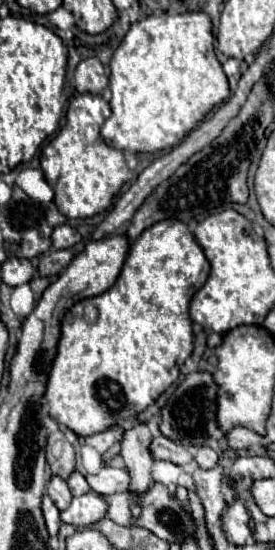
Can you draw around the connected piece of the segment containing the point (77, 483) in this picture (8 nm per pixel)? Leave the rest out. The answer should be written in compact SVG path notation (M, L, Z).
M77 471L67 479L67 485L69 485L69 489L71 489L71 495L73 495L73 497L81 497L81 495L85 495L85 493L89 493L89 491L91 491L89 483L85 481L85 477L83 477L81 473L77 473Z

